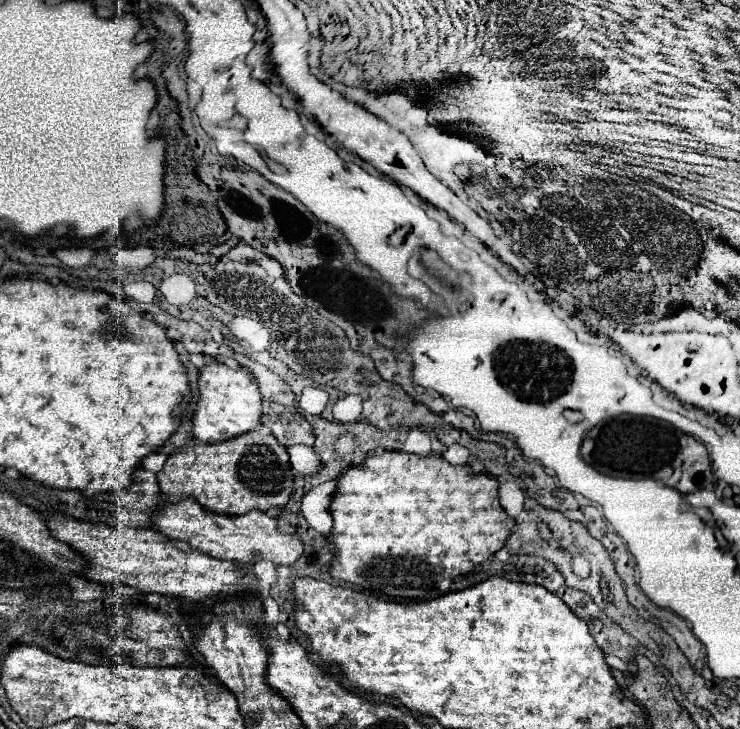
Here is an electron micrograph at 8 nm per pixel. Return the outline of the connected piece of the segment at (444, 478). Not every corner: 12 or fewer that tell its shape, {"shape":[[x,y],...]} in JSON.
{"shape":[[382,452],[336,480],[330,576],[420,600],[498,552],[498,480]]}

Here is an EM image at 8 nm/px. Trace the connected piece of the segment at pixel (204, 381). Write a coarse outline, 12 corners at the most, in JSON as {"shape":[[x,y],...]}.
{"shape":[[226,364],[198,374],[192,434],[228,440],[258,426],[254,378]]}

